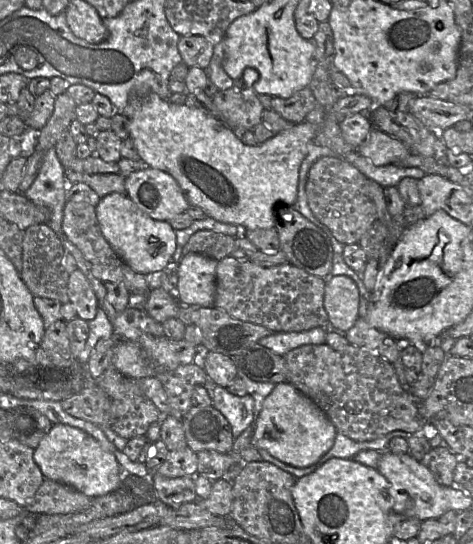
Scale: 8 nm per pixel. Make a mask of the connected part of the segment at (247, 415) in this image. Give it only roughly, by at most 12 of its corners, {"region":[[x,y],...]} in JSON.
{"region":[[208,377],[212,407],[237,438],[253,419],[254,399],[231,394]]}

